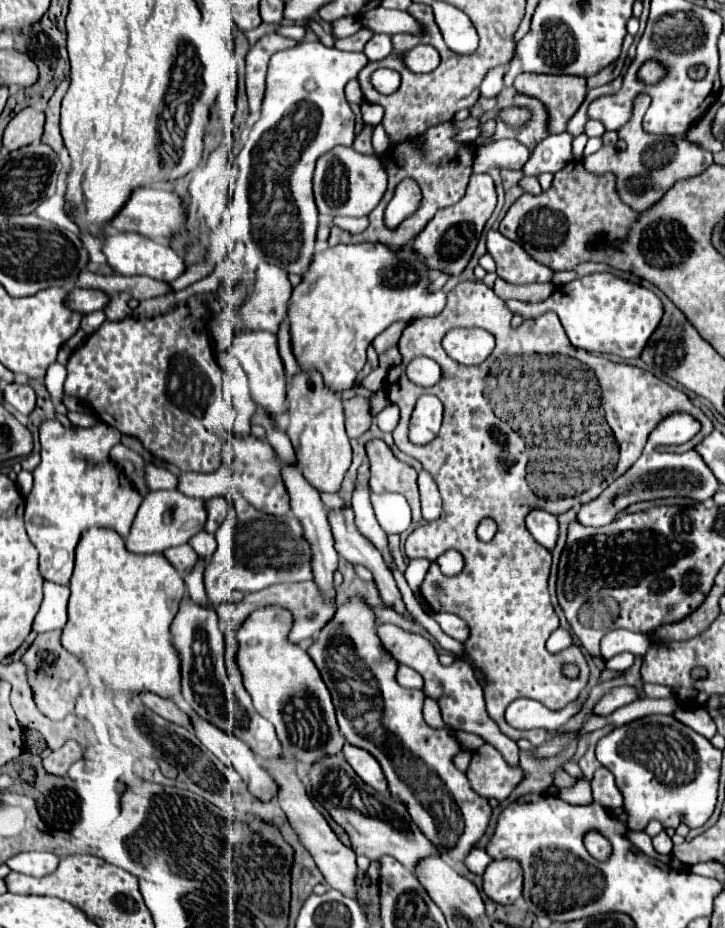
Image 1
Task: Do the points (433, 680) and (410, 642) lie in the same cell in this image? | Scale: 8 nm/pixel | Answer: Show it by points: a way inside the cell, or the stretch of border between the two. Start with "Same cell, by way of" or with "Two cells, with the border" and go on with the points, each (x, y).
Same cell, by way of (433, 664)

